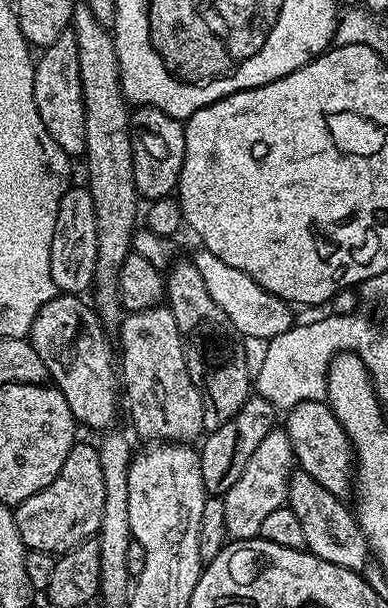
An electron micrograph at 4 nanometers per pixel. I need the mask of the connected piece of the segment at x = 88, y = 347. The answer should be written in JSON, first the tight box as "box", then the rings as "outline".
{"box":[29,293,121,432],"outline":[[[56,293],[55,298],[37,312],[29,340],[33,348],[37,348],[37,356],[45,360],[50,381],[58,386],[61,396],[65,396],[65,404],[69,404],[69,412],[73,412],[76,423],[103,432],[121,410],[117,354],[112,339],[110,342],[103,331],[104,319],[83,300],[74,294]]]}

